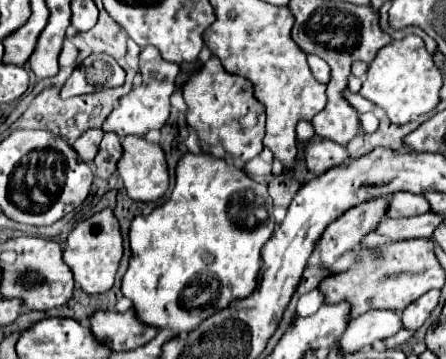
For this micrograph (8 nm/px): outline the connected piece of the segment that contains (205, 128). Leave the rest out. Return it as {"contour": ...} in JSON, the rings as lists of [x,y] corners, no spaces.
{"contour":[[[211,53],[209,61],[199,69],[185,75],[183,97],[187,103],[187,123],[193,127],[201,141],[207,145],[221,145],[233,159],[249,161],[263,151],[265,137],[265,107],[253,95],[249,79],[227,73],[217,55]]]}

